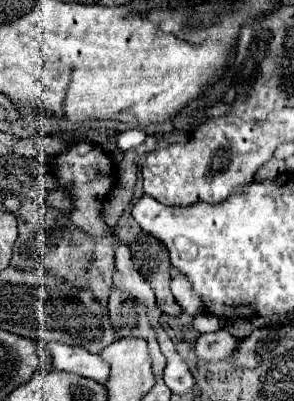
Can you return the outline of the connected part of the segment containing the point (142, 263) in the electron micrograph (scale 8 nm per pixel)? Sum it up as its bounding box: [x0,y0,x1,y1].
[131,232,181,314]

